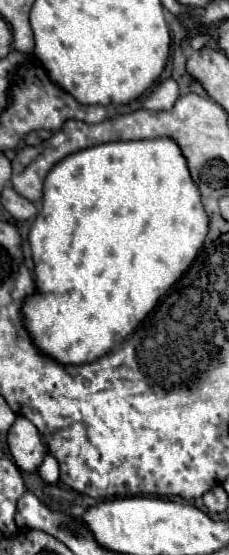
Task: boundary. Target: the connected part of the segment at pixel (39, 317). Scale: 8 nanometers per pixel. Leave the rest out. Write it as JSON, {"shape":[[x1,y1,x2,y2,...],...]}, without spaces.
{"shape":[[170,137,102,143,102,145,94,145,94,147,82,149,78,153,72,153,66,159,62,159,60,163,56,163,50,169,50,173,46,175,42,199,44,199,44,207,38,213,38,217,34,219,34,223,30,227,30,235,28,235,28,241,32,247,32,259,36,265,36,293,32,297,28,297,28,301,24,303,24,309,22,309,24,325,32,333,36,347,44,355,54,357,56,361,60,361,64,365,90,363,90,361,96,361,96,357,102,357,104,353,108,353,114,347,114,343,128,337,136,329,136,325,154,309,156,301,182,277,182,273,194,261,194,257,198,255,198,251,206,239,208,215,202,205,200,189,190,177,186,157,182,155,180,145]]}

